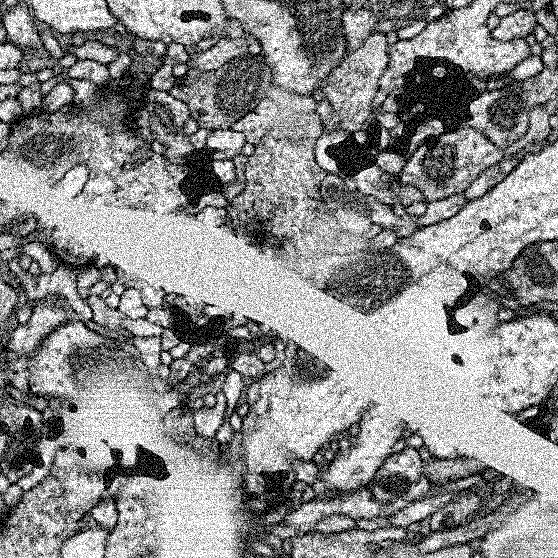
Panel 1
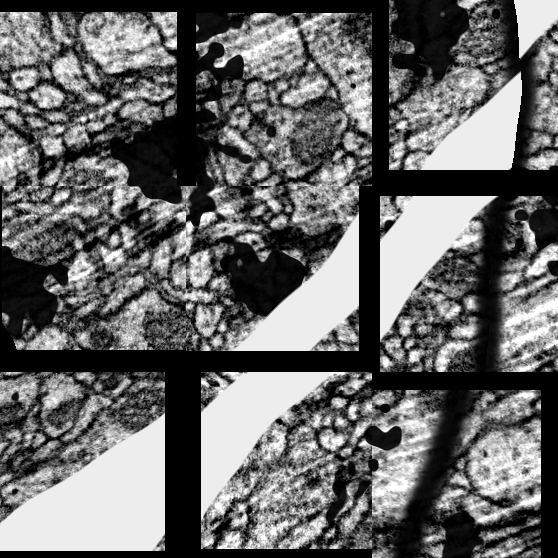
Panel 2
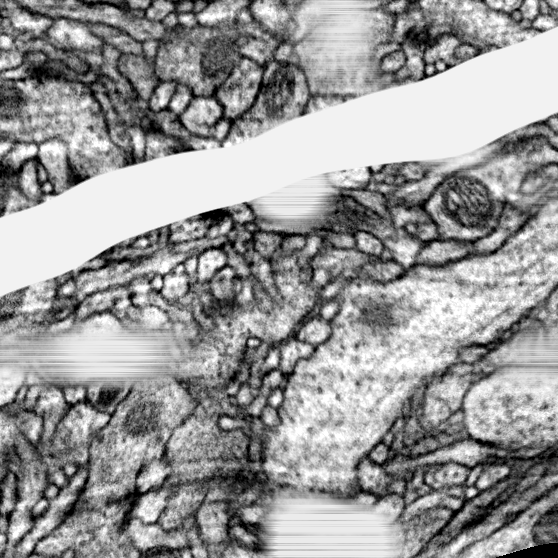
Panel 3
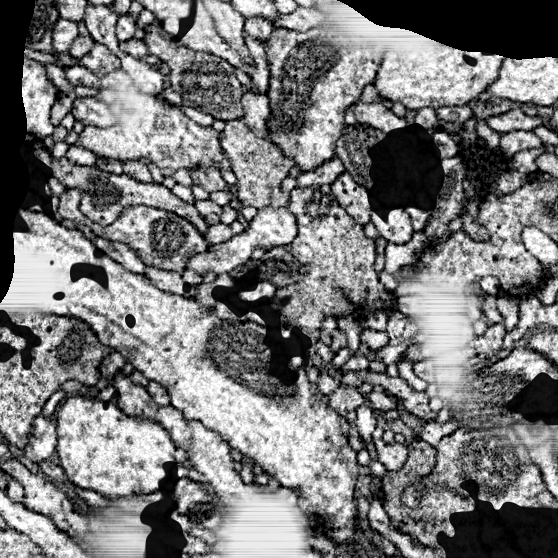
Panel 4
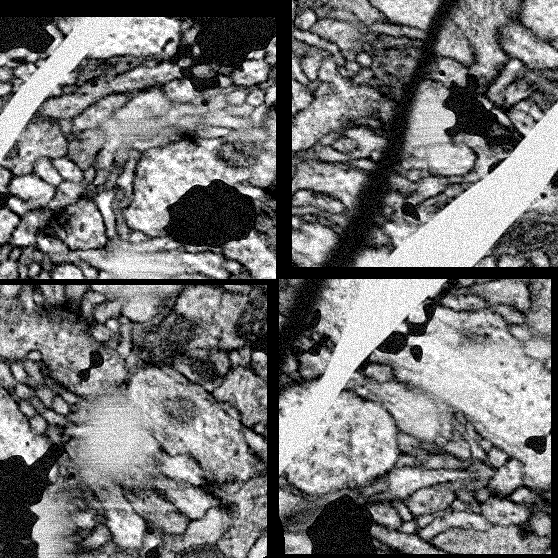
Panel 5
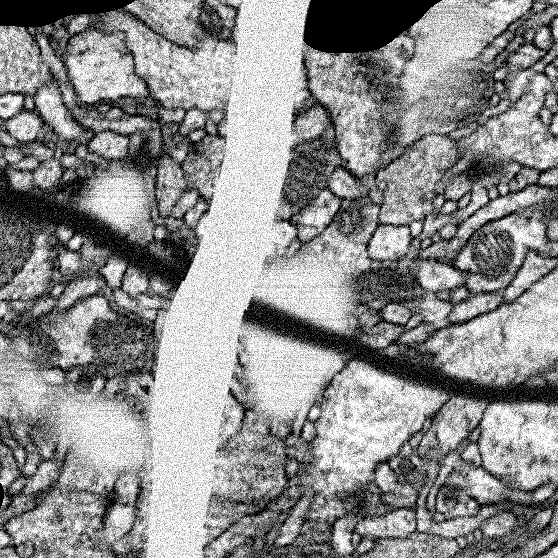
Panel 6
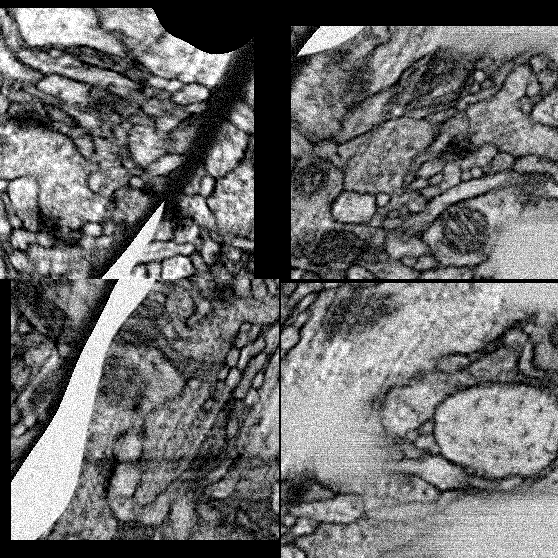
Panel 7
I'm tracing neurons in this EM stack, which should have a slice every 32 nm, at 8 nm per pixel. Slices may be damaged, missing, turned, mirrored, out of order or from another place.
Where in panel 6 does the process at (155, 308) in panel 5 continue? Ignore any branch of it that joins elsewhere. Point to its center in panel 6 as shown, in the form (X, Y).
(145, 301)

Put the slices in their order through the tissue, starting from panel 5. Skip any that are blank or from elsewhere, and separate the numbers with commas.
5, 3, 7, 6, 2, 4, 1

